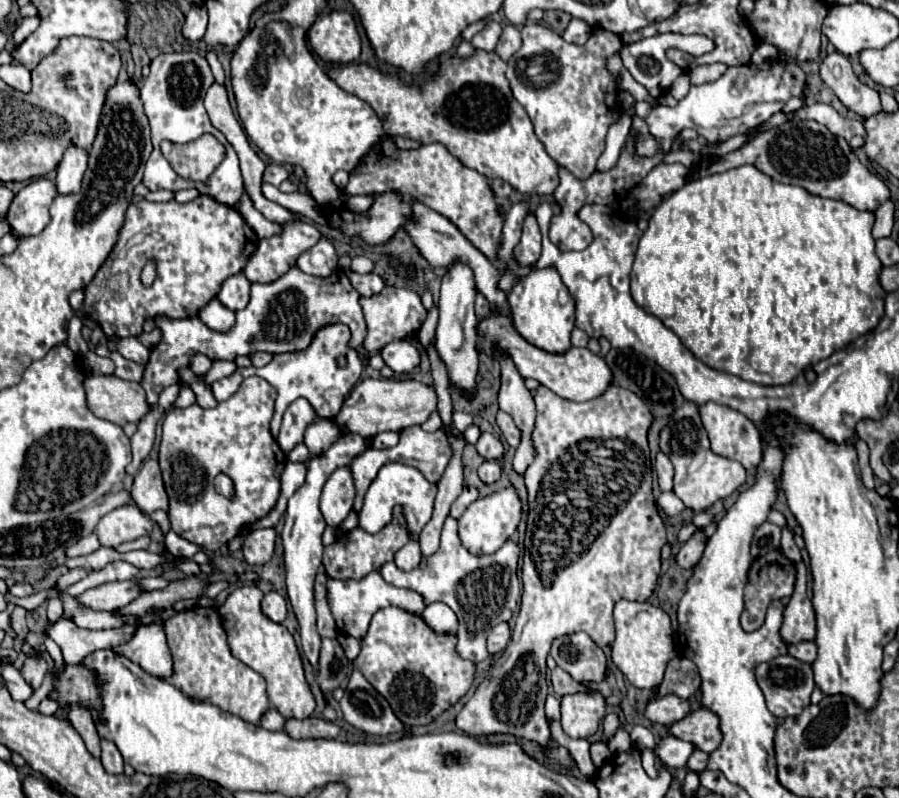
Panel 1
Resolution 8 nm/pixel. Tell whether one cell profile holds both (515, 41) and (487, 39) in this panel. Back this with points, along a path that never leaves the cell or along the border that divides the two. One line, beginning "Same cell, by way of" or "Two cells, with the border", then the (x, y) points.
Two cells, with the border (494, 51), (495, 47), (497, 46), (497, 43), (499, 42), (500, 36), (502, 35), (503, 25)

